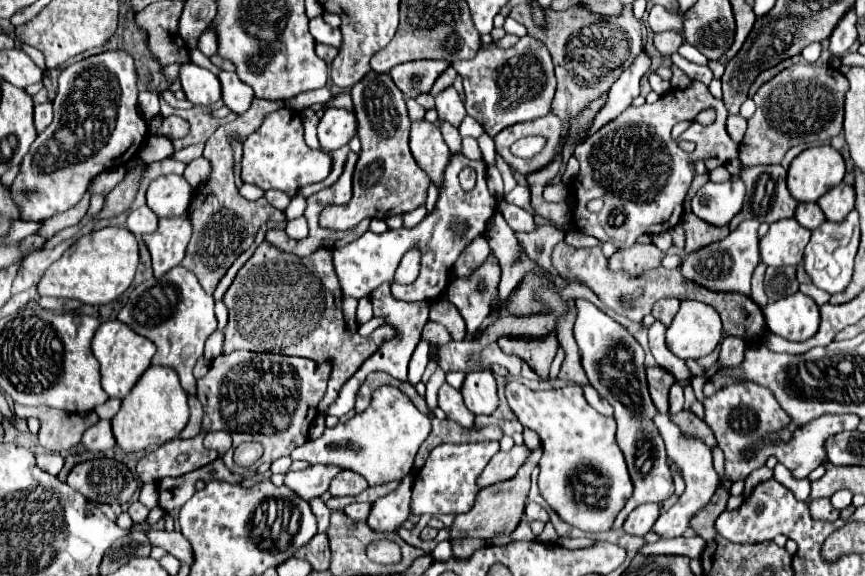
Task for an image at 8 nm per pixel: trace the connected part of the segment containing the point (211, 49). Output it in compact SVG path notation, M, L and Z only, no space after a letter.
M207 29L207 31L201 35L201 39L199 39L199 49L201 49L201 53L205 53L207 57L211 57L211 55L217 53L217 49L219 49L219 39L217 39L217 33L215 33L213 29Z

